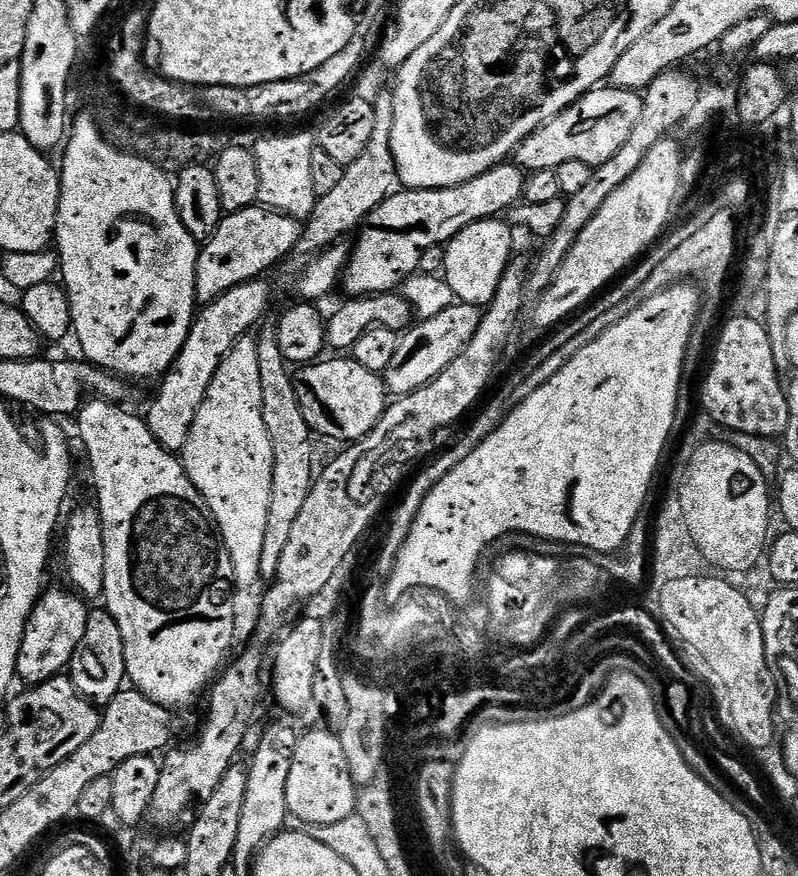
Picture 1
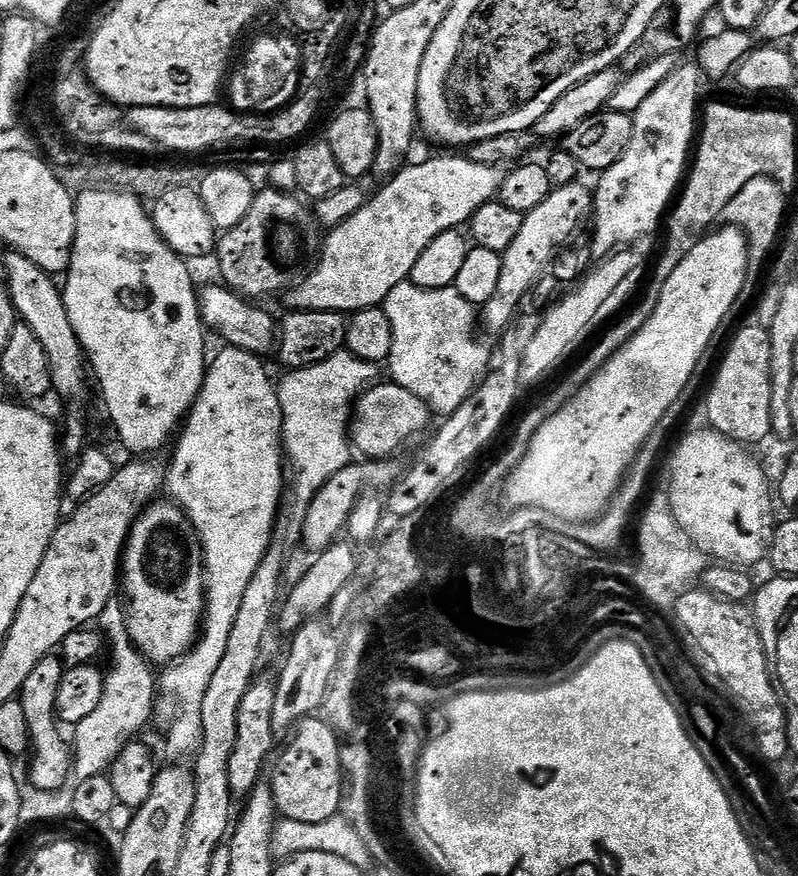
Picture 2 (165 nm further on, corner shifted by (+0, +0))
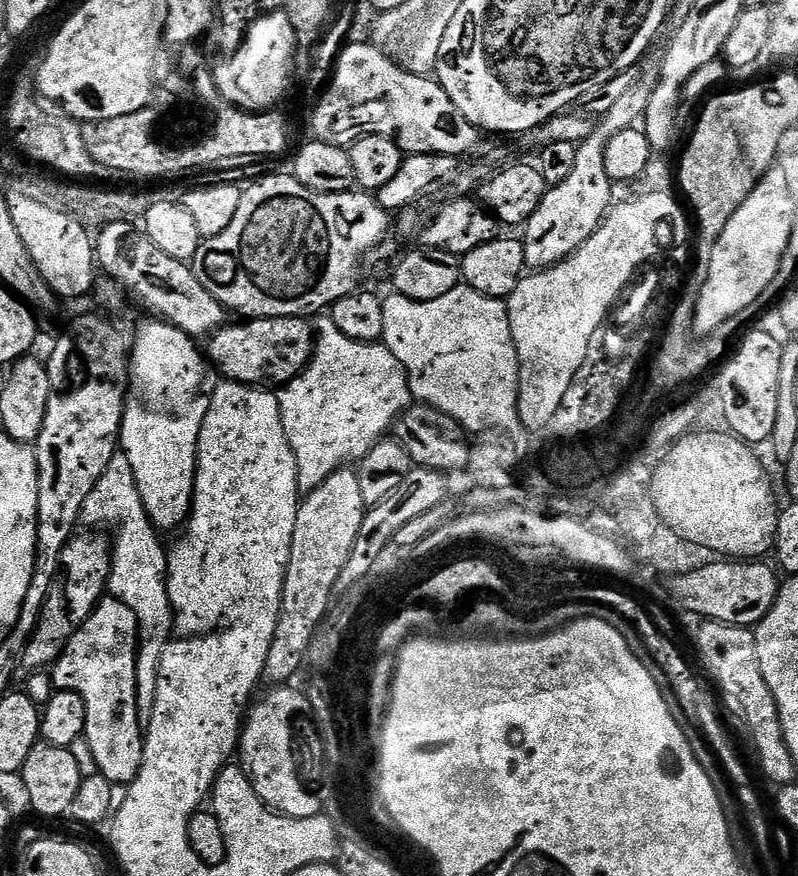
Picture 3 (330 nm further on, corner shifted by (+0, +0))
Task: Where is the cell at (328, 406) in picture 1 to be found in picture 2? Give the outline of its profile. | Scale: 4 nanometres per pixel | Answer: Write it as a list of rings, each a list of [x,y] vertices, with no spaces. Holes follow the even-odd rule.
[[[391,382],[373,383],[357,398],[350,417],[350,439],[355,451],[372,462],[392,456],[411,436],[416,436],[428,424],[430,409],[422,398],[410,394],[402,386]]]

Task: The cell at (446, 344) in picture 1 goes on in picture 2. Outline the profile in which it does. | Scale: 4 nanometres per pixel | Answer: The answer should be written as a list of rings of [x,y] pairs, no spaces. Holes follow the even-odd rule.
[[[577,182],[553,188],[546,202],[542,202],[542,206],[537,206],[535,210],[526,213],[522,230],[518,230],[518,238],[510,242],[510,246],[500,257],[502,278],[498,278],[498,290],[494,290],[494,298],[490,298],[482,305],[483,331],[484,328],[488,332],[500,332],[499,334],[509,331],[508,323],[515,318],[516,311],[518,313],[521,311],[525,294],[532,289],[542,270],[547,268],[561,249],[573,239],[571,236],[579,230],[580,223],[587,216],[589,219],[593,208],[594,196],[589,185],[587,188],[584,182]]]

